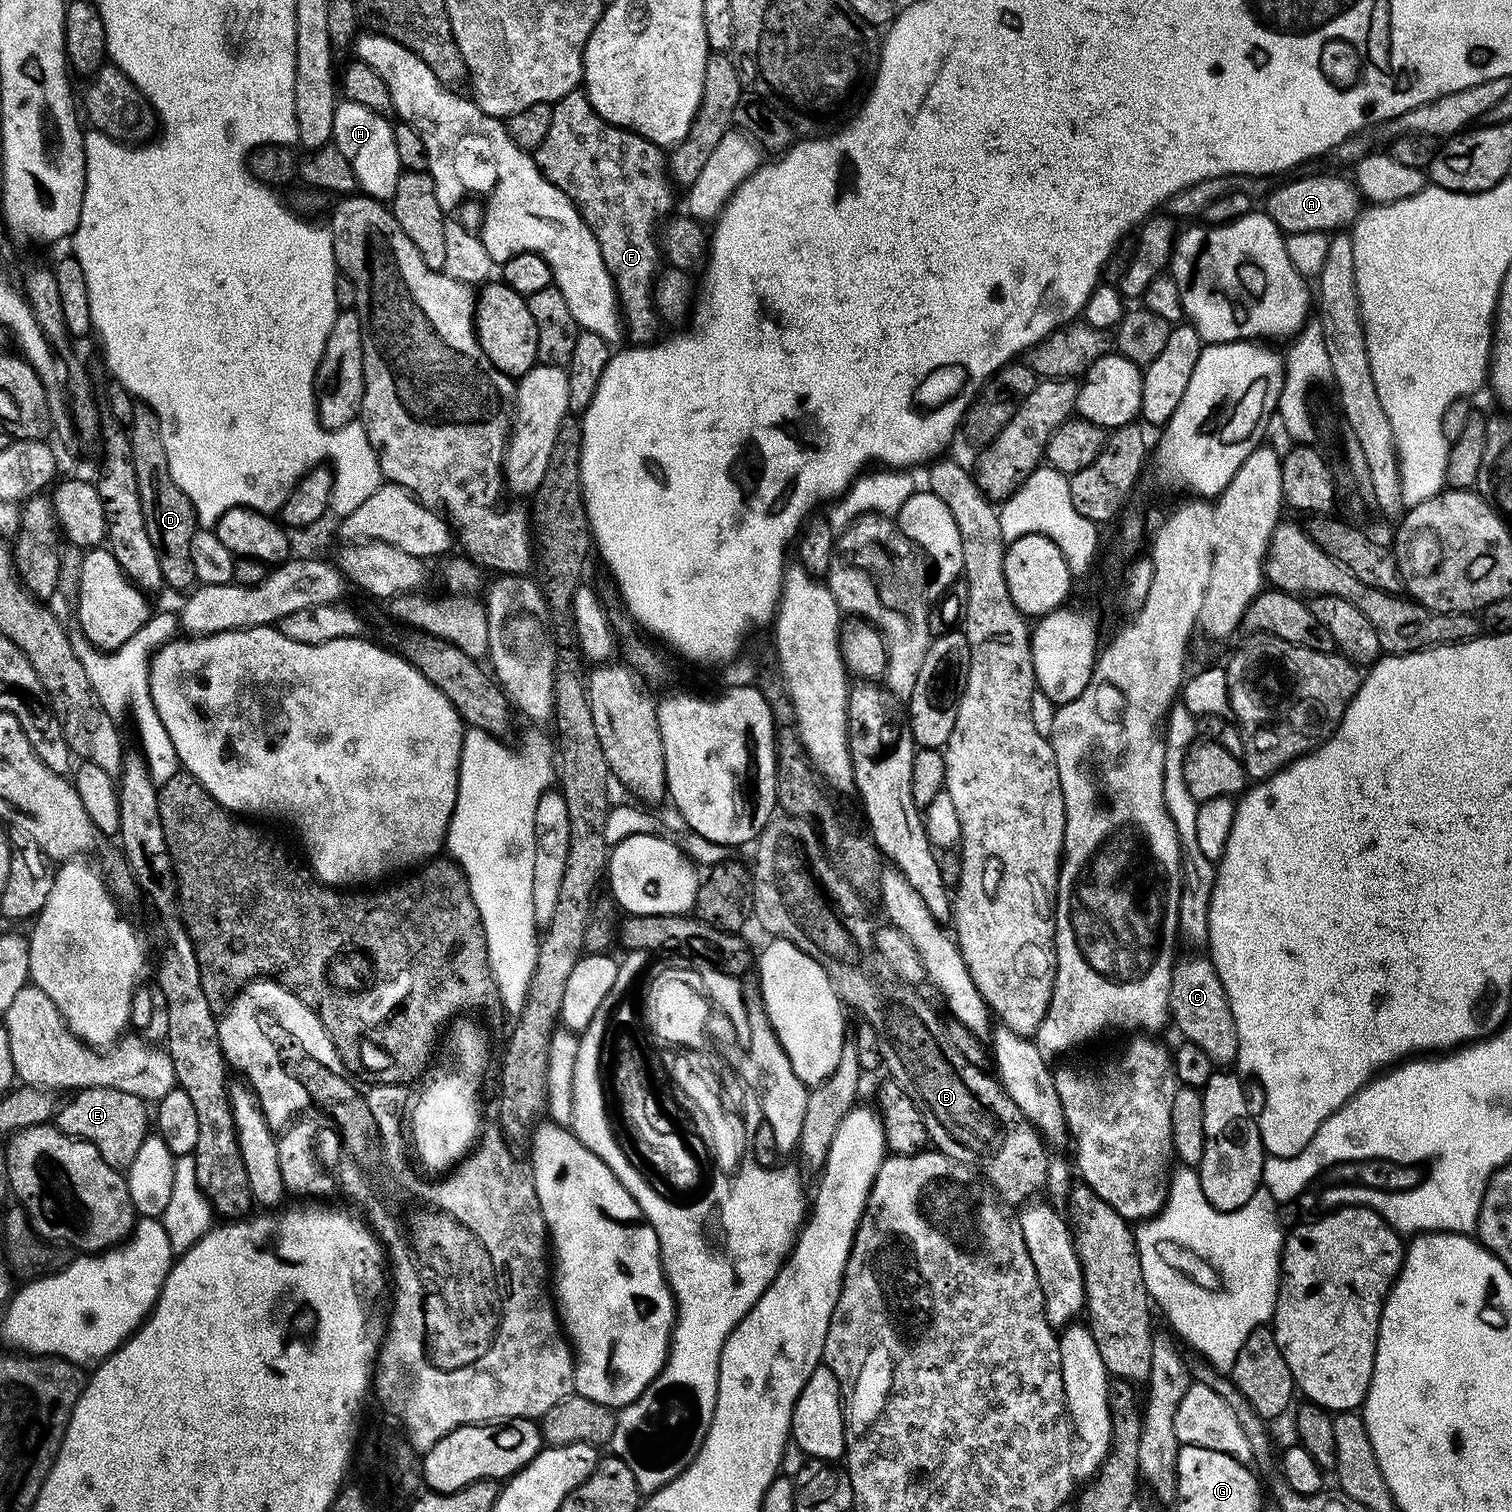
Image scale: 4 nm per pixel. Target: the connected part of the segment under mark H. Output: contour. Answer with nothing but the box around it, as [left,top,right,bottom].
[332,98,402,201]

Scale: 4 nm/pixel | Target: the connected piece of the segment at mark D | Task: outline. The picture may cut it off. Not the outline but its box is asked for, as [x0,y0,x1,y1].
[127,406,198,589]

